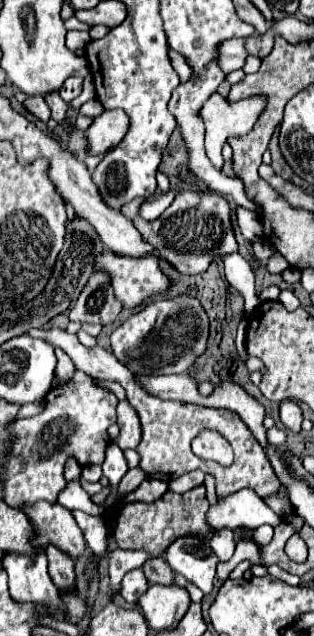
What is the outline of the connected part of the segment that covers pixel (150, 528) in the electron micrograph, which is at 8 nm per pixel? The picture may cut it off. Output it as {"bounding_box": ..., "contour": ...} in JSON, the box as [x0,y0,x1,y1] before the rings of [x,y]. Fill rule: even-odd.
{"bounding_box":[114,487,214,557],"contour":[[[204,487],[192,489],[190,493],[184,495],[166,491],[164,497],[156,503],[128,503],[118,517],[114,539],[120,549],[142,549],[154,557],[160,557],[166,545],[170,545],[176,537],[182,537],[186,533],[210,537],[214,529],[206,525],[206,511],[208,511],[208,501]]]}

